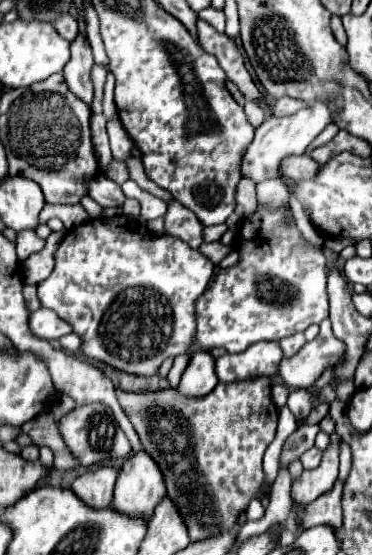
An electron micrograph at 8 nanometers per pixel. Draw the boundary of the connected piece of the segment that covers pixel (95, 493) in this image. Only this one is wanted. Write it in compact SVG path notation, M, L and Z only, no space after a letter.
M98 466L84 472L72 482L72 492L90 508L106 508L112 502L118 470L110 466Z

